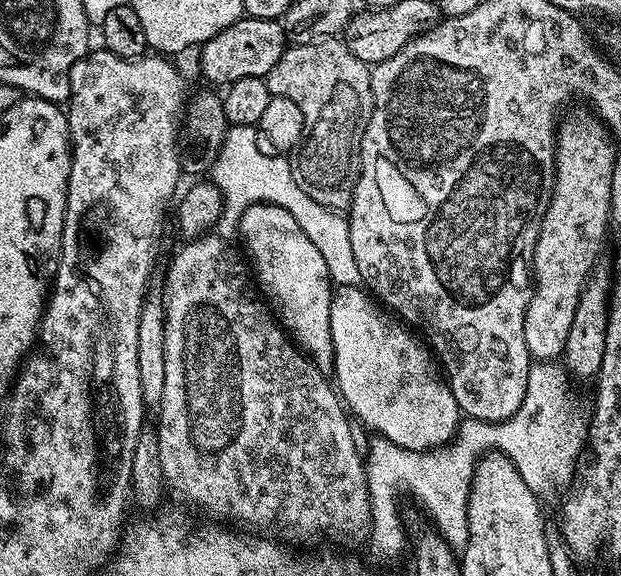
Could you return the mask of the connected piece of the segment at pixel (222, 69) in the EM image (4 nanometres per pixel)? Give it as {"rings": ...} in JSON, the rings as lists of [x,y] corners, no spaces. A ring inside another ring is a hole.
{"rings":[[[244,16],[203,44],[198,50],[199,69],[205,80],[212,81],[207,82],[212,86],[226,87],[246,77],[266,78],[267,73],[273,71],[273,63],[281,59],[288,47],[289,36],[278,20]]]}

